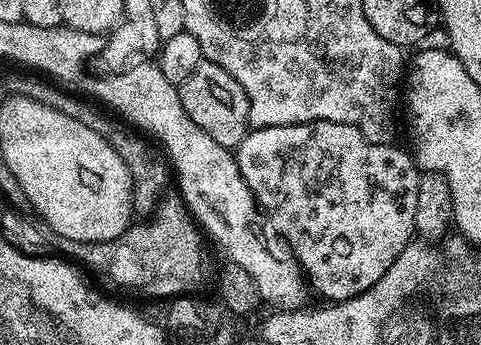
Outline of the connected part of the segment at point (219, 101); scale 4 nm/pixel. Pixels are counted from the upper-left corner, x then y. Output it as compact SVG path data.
M204 61L180 84L180 94L188 117L192 117L212 141L227 149L237 148L250 127L250 102L244 89L240 89L227 71L220 69L220 65Z

